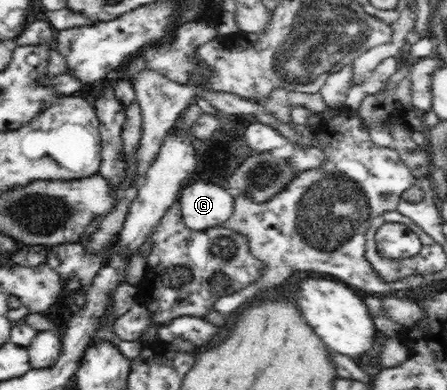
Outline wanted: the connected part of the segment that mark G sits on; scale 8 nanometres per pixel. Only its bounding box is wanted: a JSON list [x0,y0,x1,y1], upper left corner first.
[178,181,235,230]

